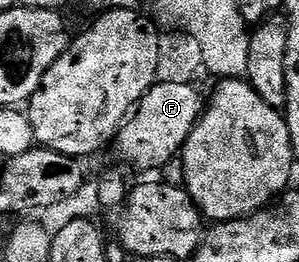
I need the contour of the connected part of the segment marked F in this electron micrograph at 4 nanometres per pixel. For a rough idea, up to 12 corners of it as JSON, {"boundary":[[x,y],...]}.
{"boundary":[[156,82],[116,137],[132,167],[181,153],[204,107],[193,83]]}

